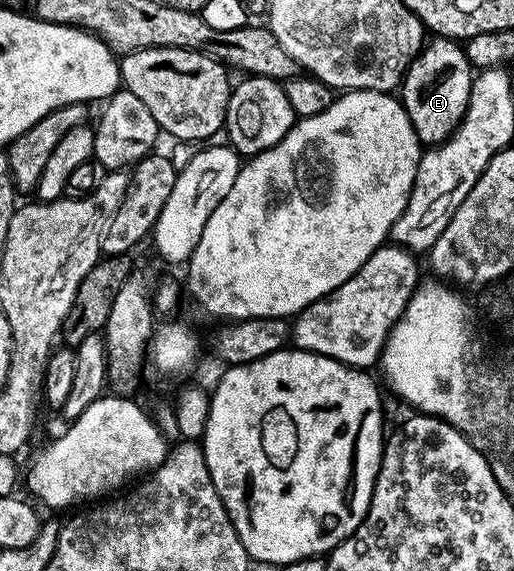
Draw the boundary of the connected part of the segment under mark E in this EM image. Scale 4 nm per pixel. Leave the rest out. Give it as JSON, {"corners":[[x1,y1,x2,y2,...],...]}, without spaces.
{"corners":[[433,38,412,60,398,88,398,98,404,104,421,144,443,143,456,132,456,126,468,108,473,78,474,68,468,60,468,52,455,39]]}

